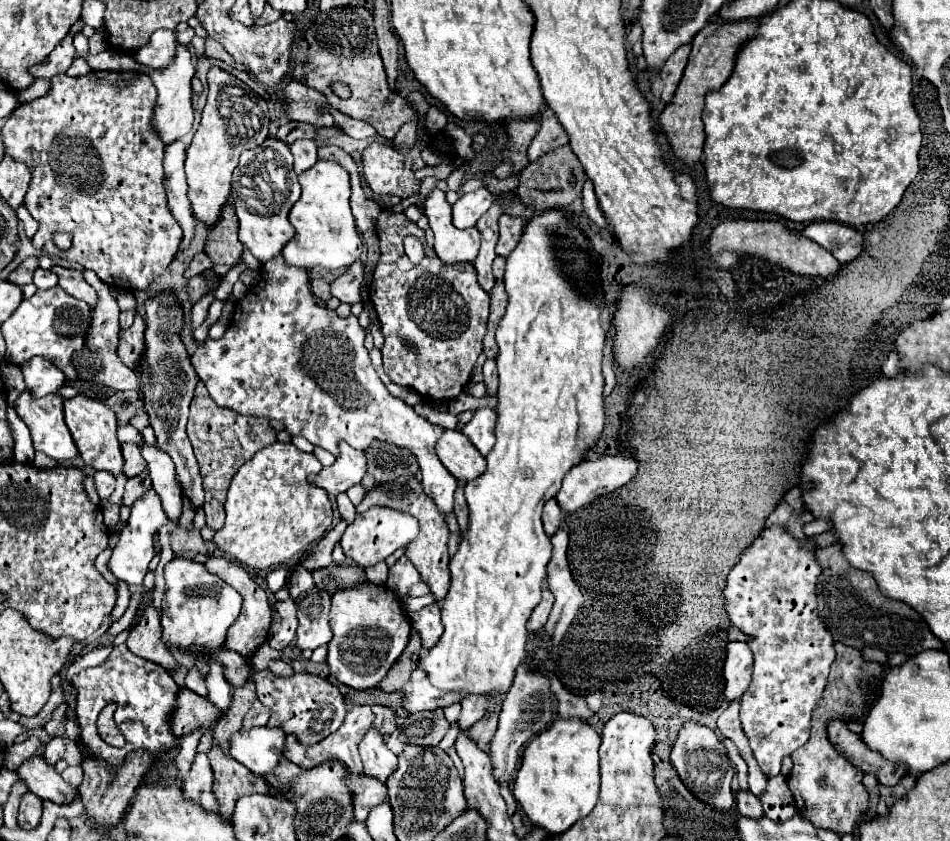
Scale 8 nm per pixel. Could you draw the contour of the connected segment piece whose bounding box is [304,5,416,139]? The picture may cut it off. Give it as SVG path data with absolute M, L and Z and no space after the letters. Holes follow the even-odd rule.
M360 5L356 7L334 7L326 13L318 13L306 27L304 39L308 41L308 57L304 61L304 83L328 99L338 111L352 119L370 123L378 135L394 139L398 129L414 119L414 109L406 105L406 99L388 89L386 73L376 45L376 35L372 27L372 13ZM342 81L350 85L350 99L338 99L330 83Z

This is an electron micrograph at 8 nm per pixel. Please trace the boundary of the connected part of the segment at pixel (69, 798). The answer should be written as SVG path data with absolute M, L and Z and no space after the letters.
M30 757L28 761L24 761L18 769L18 775L28 783L28 789L42 801L70 805L80 797L78 789L64 783L60 773L56 773L56 769L50 767L44 757Z

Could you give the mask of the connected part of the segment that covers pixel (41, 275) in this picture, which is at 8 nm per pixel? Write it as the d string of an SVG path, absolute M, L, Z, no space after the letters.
M36 269L34 271L34 285L38 289L50 289L54 285L58 285L58 277L52 271L44 271L44 269Z

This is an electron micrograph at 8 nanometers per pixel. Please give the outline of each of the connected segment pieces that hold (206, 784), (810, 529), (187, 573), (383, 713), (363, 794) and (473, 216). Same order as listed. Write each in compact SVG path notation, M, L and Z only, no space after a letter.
M204 753L194 755L192 767L190 767L190 771L182 783L184 783L182 791L186 793L186 799L200 803L204 809L218 811L218 803L216 803L214 793L212 793L214 775L212 775L210 763L208 763L208 757Z
M815 519L814 521L807 523L803 527L803 531L807 537L822 534L829 531L831 528L831 522L828 520Z
M174 557L164 567L166 577L166 593L162 601L162 629L164 643L184 649L200 669L202 677L208 673L210 661L196 651L188 651L190 647L220 647L226 641L228 627L238 619L242 597L234 587L224 583L220 577L212 575L202 563L196 563L186 557Z
M372 705L372 711L376 715L374 727L378 727L382 735L390 735L396 729L396 713L392 713L392 709L382 707L382 705Z
M346 777L346 785L354 795L354 819L364 823L372 807L386 801L386 785L372 777Z
M478 189L472 193L460 195L460 199L452 205L452 223L458 229L470 229L476 221L490 209L494 203L494 195L488 189Z

